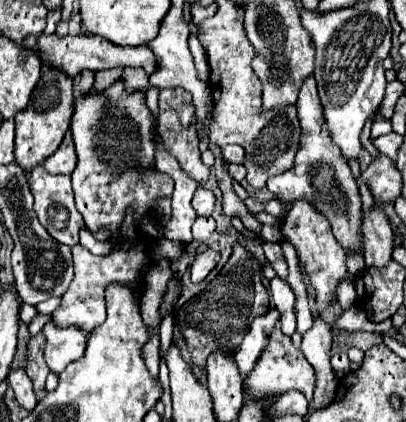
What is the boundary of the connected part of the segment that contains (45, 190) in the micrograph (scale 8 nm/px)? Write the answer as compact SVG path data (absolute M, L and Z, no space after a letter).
M36 167L30 173L30 191L34 195L34 211L40 219L40 223L46 227L46 231L64 245L76 245L78 243L78 231L82 227L82 215L74 207L74 191L70 187L70 175L50 175L42 167Z

